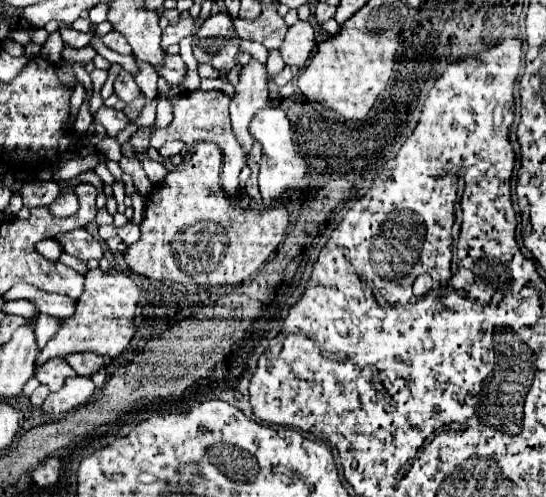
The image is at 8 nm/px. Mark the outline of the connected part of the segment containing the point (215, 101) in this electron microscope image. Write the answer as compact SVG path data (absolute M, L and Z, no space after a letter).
M193 90L193 92L183 92L181 98L173 104L173 122L167 128L155 130L151 136L151 146L161 148L169 140L181 140L187 146L193 146L195 142L215 142L223 150L223 172L221 172L221 182L227 194L233 198L239 194L239 172L245 166L247 152L239 144L239 140L233 134L231 128L231 118L229 118L229 104L231 98L219 90Z

